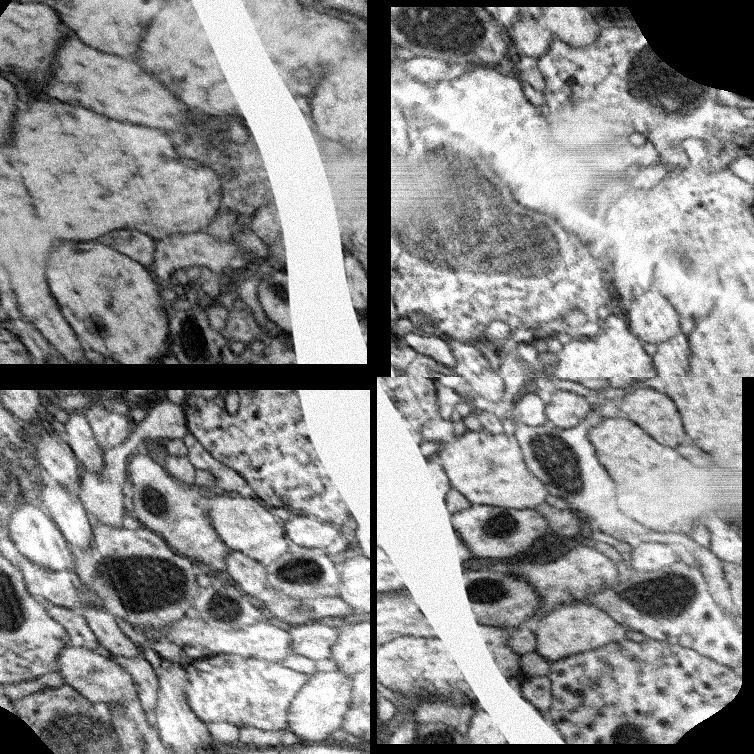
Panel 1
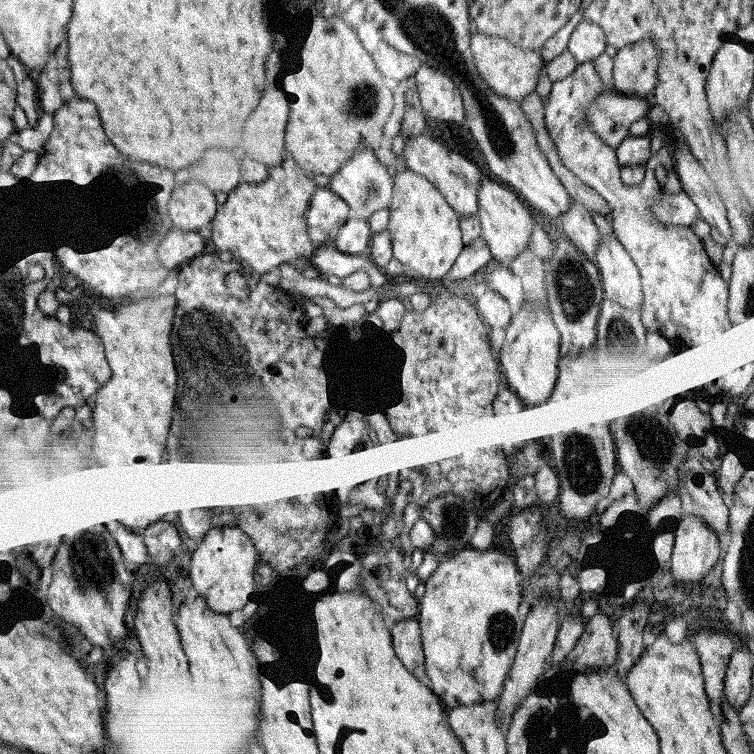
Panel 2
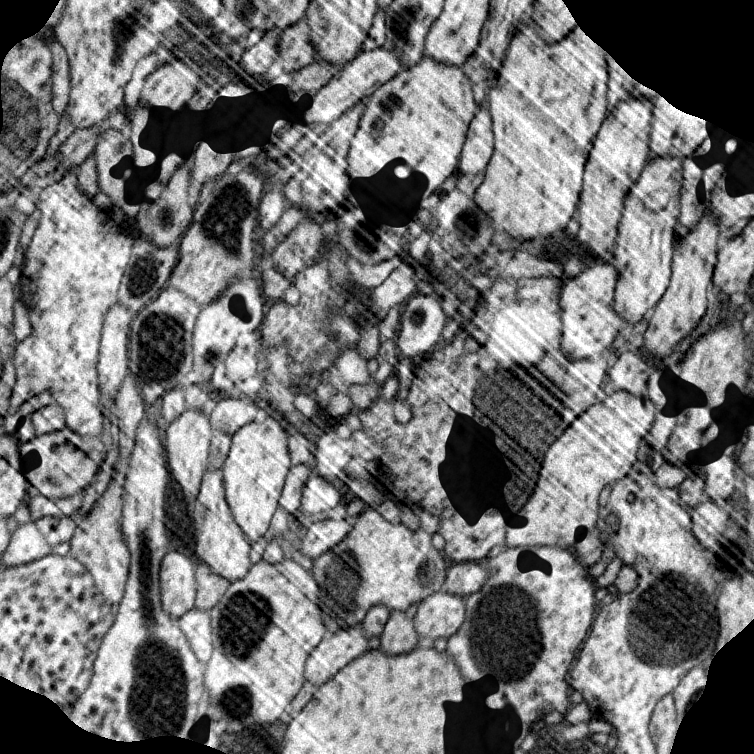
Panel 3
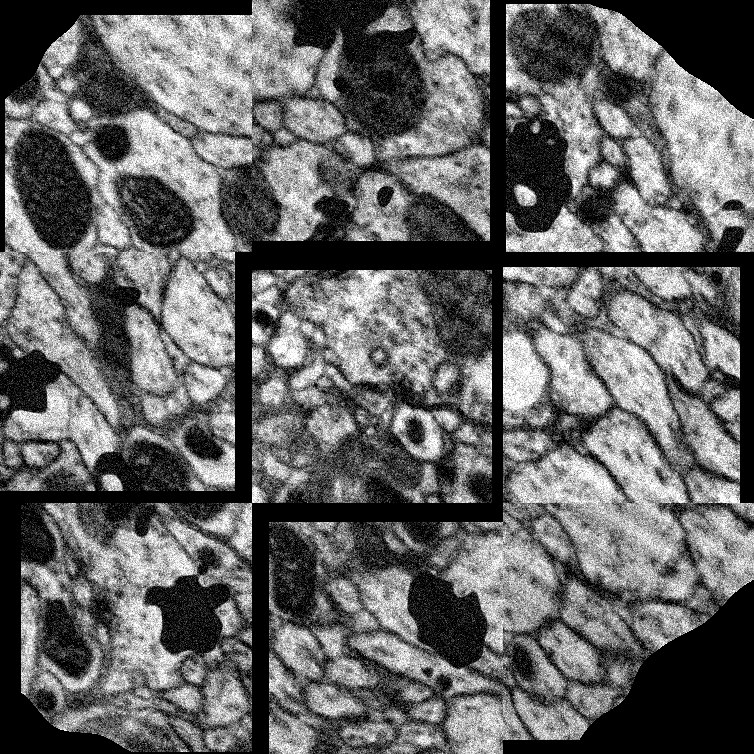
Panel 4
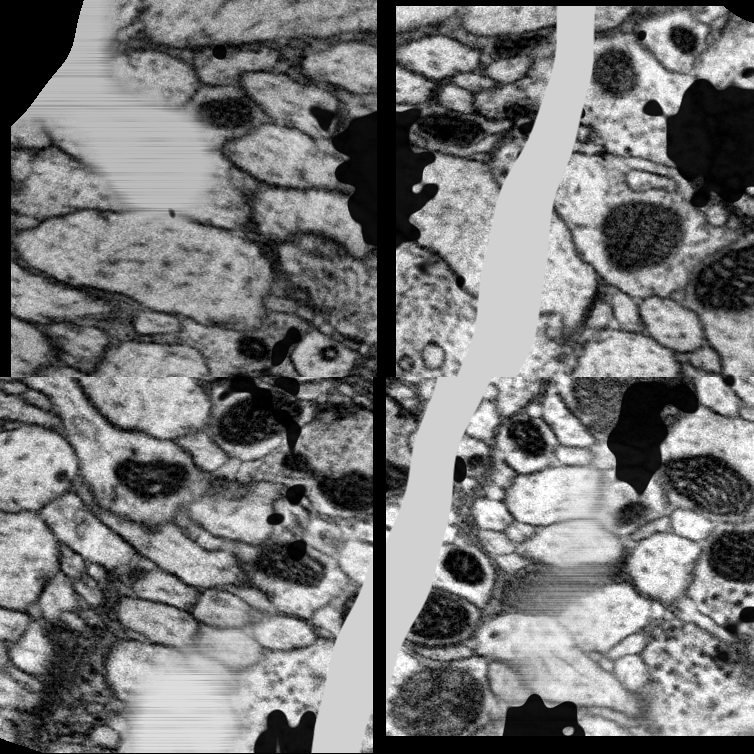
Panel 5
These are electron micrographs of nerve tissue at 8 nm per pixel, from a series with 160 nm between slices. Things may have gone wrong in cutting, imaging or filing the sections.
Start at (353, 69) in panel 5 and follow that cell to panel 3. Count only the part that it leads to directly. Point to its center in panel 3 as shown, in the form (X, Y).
(713, 375)

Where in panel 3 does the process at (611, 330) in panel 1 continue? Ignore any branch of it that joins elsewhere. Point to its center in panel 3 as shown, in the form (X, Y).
(378, 561)

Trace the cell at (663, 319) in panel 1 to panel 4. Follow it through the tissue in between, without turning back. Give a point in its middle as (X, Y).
(318, 121)

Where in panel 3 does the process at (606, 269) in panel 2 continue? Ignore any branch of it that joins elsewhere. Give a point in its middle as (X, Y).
(112, 368)

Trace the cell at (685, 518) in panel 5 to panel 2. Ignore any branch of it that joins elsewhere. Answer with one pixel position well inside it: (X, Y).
(401, 66)

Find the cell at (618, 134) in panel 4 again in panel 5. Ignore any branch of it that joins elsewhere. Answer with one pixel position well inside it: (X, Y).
(511, 70)

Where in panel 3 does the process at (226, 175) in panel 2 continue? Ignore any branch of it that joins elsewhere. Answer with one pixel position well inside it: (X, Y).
(397, 635)

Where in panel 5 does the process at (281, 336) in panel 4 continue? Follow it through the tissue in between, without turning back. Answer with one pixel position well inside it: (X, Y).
(483, 424)

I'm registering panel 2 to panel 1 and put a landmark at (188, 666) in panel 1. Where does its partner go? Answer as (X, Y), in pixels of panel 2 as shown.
(684, 339)

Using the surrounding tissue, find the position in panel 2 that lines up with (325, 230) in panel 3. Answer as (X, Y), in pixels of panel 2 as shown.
(499, 488)

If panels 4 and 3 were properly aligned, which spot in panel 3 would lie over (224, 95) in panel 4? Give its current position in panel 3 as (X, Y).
(346, 711)

